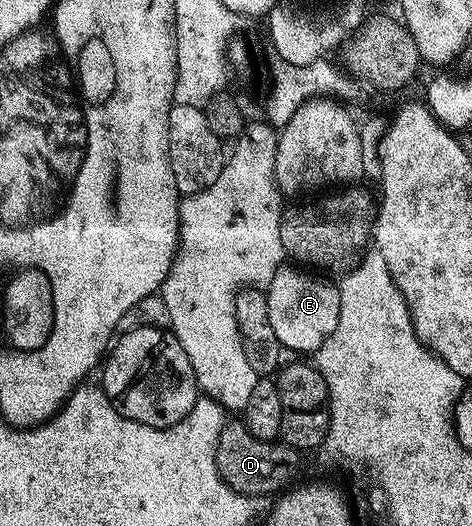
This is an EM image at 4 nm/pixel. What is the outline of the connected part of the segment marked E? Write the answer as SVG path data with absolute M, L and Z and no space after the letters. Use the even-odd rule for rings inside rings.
M290 264L287 265L282 268L277 267L272 272L275 273L268 286L266 285L268 318L283 349L312 354L331 336L339 322L340 294L338 284L335 281L330 281L333 279L329 277L307 272Z

